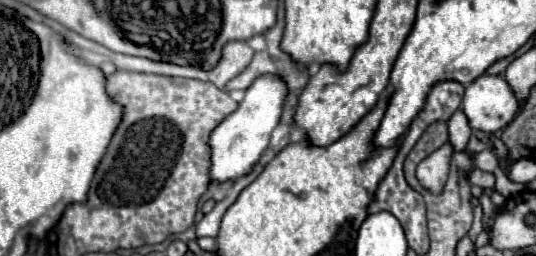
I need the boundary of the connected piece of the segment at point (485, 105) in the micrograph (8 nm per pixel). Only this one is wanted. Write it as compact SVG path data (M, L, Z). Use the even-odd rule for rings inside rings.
M482 74L466 88L462 98L462 112L470 128L486 134L494 134L508 126L518 110L520 102L502 76Z

